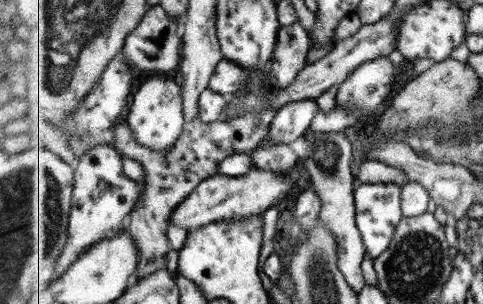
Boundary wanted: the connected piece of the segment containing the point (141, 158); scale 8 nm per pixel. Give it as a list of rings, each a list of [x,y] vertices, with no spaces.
[[[267,103],[261,107],[261,113],[253,111],[248,116],[240,116],[232,121],[217,121],[206,123],[202,118],[196,118],[192,125],[184,128],[183,136],[176,141],[175,147],[167,152],[158,152],[142,145],[133,134],[130,124],[126,120],[116,124],[113,129],[111,145],[117,149],[122,158],[140,162],[145,171],[143,194],[131,213],[129,232],[139,245],[141,260],[137,278],[150,276],[166,267],[166,253],[171,250],[168,242],[168,225],[173,210],[185,200],[205,179],[219,173],[220,165],[238,152],[249,153],[259,146],[259,143],[269,135],[271,121],[276,117],[280,107],[273,107]]]

